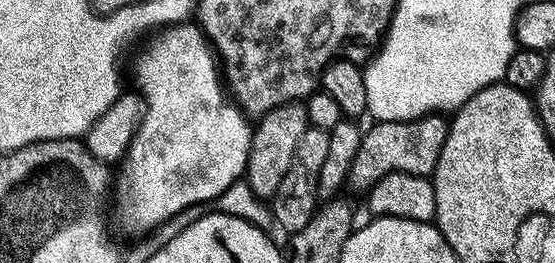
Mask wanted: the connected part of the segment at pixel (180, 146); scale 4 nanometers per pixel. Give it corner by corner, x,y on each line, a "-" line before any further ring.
177,24
174,26
165,26
155,35
156,38
140,55
136,58
136,67
132,74
136,77
135,89
141,98
144,99
144,119
136,129
136,135
132,137
132,143
128,146
128,151
124,154
119,163
118,173
114,178
114,198
118,200
116,212
120,216
120,222
126,229
134,233
134,236
143,236
163,221
169,220
170,216
182,212
184,208
190,208
191,205
212,204
220,194
226,192
235,182
241,181
245,177
248,168
248,153
252,143
253,127
243,110
232,101
225,83
222,81
222,71
218,65
218,59
212,49
208,38
196,24

